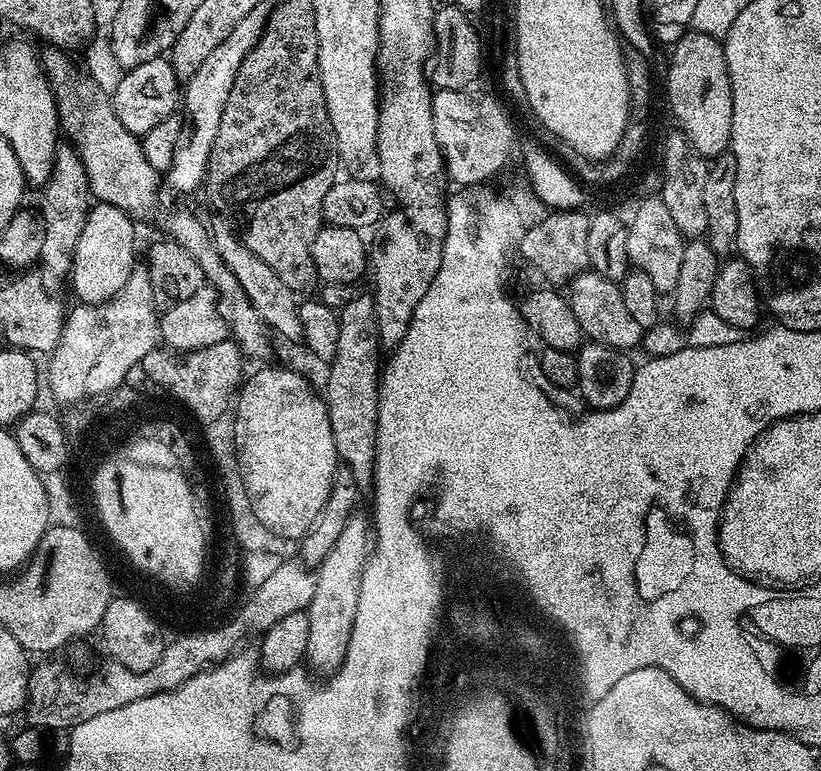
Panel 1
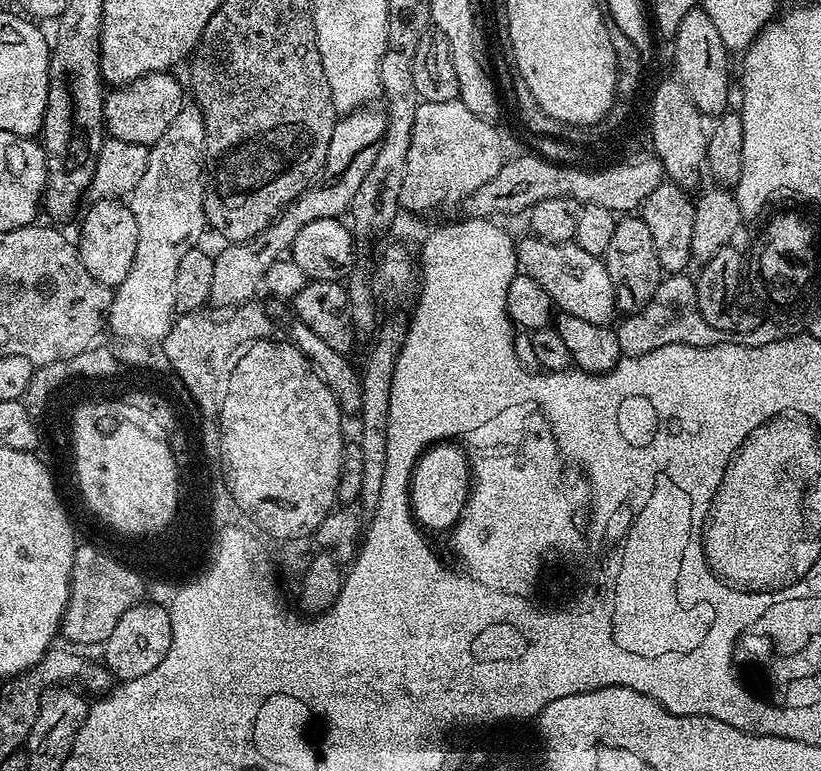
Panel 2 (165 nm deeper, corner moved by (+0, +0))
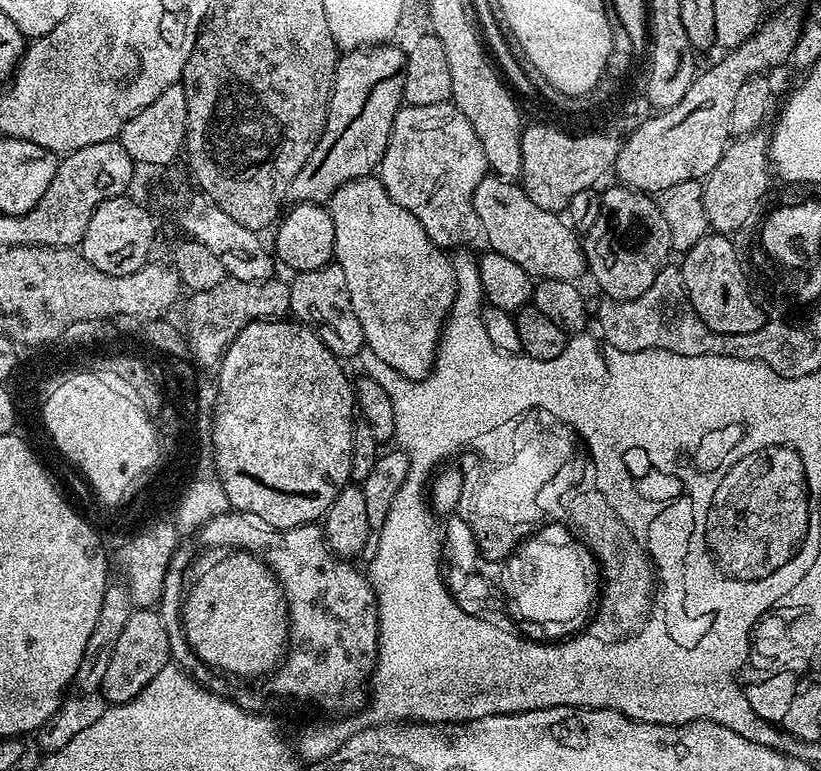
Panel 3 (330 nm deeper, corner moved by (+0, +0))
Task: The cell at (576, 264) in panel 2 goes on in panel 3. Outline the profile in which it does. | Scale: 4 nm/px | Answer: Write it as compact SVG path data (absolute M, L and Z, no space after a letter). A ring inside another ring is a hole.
M489 174L482 178L482 182L478 182L478 190L474 190L472 201L474 202L474 210L480 219L483 239L488 239L487 247L491 251L506 254L506 258L518 262L518 266L522 266L522 270L526 270L534 278L576 282L579 281L580 275L585 275L584 249L577 233L573 232L571 227L557 213L542 210L542 206L530 202L530 198L519 183L502 176Z

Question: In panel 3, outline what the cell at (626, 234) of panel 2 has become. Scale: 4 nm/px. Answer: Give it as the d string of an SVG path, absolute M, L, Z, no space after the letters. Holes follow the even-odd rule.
M615 187L603 189L598 222L594 222L592 229L583 237L582 247L587 271L590 276L592 272L597 286L604 291L603 295L610 300L633 300L654 286L654 278L658 278L660 271L670 263L671 256L668 255L673 255L674 249L659 203L649 193L639 192L637 188Z

